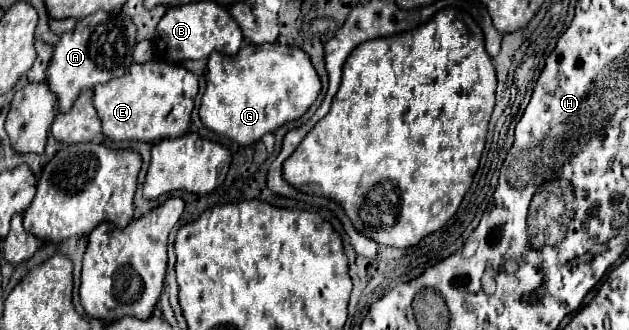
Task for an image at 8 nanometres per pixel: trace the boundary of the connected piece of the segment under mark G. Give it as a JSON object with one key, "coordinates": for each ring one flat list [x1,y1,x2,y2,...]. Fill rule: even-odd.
{"coordinates":[[280,43,246,45,236,55,210,55,206,91,202,95,202,123,228,139,250,145,276,127,300,119,320,93,320,79,306,51]]}

